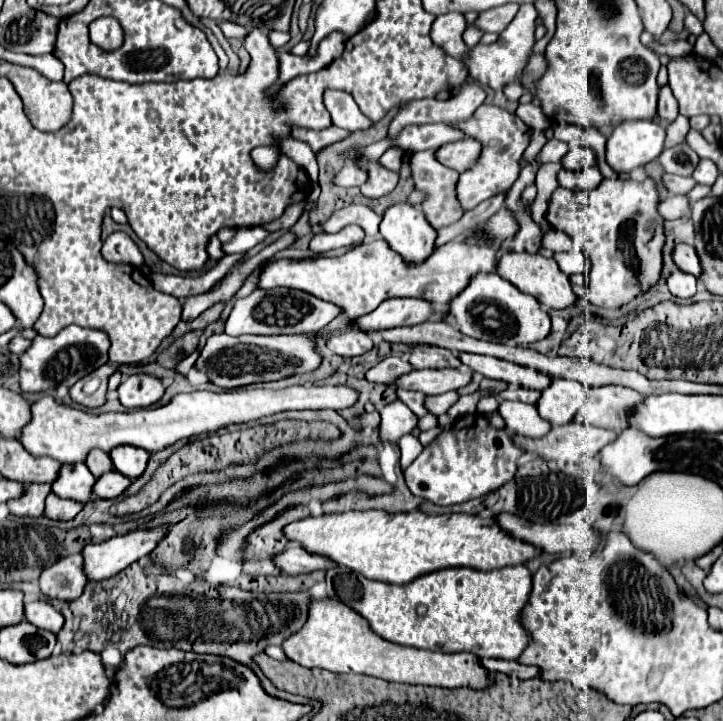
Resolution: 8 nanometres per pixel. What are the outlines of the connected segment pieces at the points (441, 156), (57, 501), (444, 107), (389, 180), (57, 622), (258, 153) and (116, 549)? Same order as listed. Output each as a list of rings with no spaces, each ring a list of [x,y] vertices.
[[[466,138],[460,142],[444,144],[442,148],[436,150],[438,160],[446,164],[448,168],[456,172],[466,172],[466,168],[472,168],[480,156],[482,144],[478,144],[474,138]]]
[[[50,494],[46,498],[46,516],[50,520],[74,520],[76,514],[82,510],[82,504],[74,502],[74,500],[62,500],[54,494]]]
[[[462,86],[458,96],[450,96],[448,100],[424,98],[408,102],[400,108],[398,116],[392,120],[388,138],[396,138],[398,132],[410,124],[426,124],[426,122],[444,122],[458,124],[468,120],[474,110],[484,102],[486,94],[480,86]]]
[[[370,162],[370,164],[366,164],[366,168],[370,170],[370,178],[366,180],[366,184],[360,186],[360,192],[366,198],[388,196],[394,190],[394,186],[398,184],[398,174],[382,168],[378,162]]]
[[[42,600],[26,604],[24,616],[30,624],[34,624],[42,630],[54,632],[54,634],[58,634],[62,630],[62,624],[64,624],[64,616],[58,610],[54,610],[48,602],[42,602]]]
[[[258,146],[250,154],[252,154],[252,160],[258,164],[258,168],[264,168],[264,170],[268,170],[276,162],[276,152],[270,150],[270,146]]]
[[[166,526],[154,530],[136,530],[124,536],[114,536],[100,544],[86,544],[82,550],[86,578],[90,582],[98,582],[116,576],[132,562],[150,554],[164,534]]]

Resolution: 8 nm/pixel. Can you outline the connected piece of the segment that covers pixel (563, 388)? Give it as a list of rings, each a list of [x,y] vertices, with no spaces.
[[[552,380],[550,388],[544,388],[536,404],[538,414],[552,424],[568,424],[580,404],[584,402],[584,390],[574,380]]]

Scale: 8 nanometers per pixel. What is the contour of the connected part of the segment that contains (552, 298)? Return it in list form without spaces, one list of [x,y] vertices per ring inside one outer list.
[[[508,252],[508,254],[500,254],[496,272],[502,278],[506,278],[508,282],[512,282],[518,290],[532,294],[542,306],[548,306],[548,308],[554,308],[554,310],[564,310],[564,308],[574,306],[574,302],[576,302],[576,294],[572,290],[570,278],[560,270],[560,266],[556,264],[554,258],[544,258],[540,254]]]

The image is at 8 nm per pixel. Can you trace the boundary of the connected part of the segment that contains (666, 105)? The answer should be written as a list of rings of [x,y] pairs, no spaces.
[[[664,84],[660,88],[660,94],[658,94],[658,114],[662,118],[668,118],[668,120],[674,120],[678,116],[678,104],[676,104],[676,98],[672,96],[672,90],[668,88],[668,84]]]

